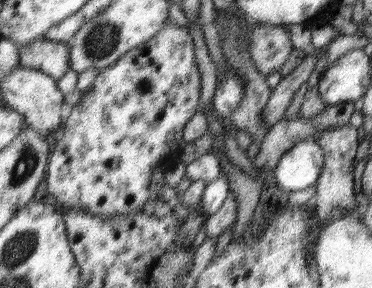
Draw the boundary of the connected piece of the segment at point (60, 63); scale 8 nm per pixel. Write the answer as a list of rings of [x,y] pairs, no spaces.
[[[37,41],[28,45],[16,45],[20,54],[20,65],[38,69],[60,79],[66,75],[68,68],[69,45],[62,42]]]

